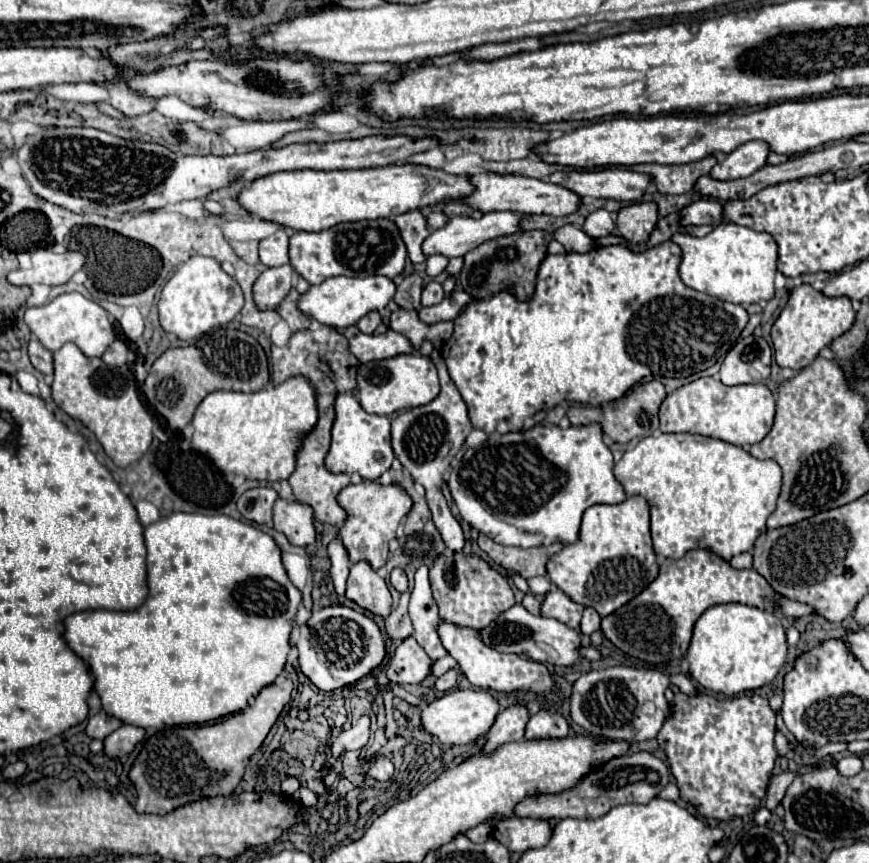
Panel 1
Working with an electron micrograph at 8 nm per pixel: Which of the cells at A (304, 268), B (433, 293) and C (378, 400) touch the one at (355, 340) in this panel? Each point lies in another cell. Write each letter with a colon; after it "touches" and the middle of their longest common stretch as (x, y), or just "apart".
A: apart
B: apart
C: touches (388, 357)

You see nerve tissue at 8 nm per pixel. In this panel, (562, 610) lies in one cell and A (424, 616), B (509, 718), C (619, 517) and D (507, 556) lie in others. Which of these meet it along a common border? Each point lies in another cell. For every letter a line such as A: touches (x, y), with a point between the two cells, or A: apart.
A: apart
B: apart
C: touches (568, 597)
D: apart

